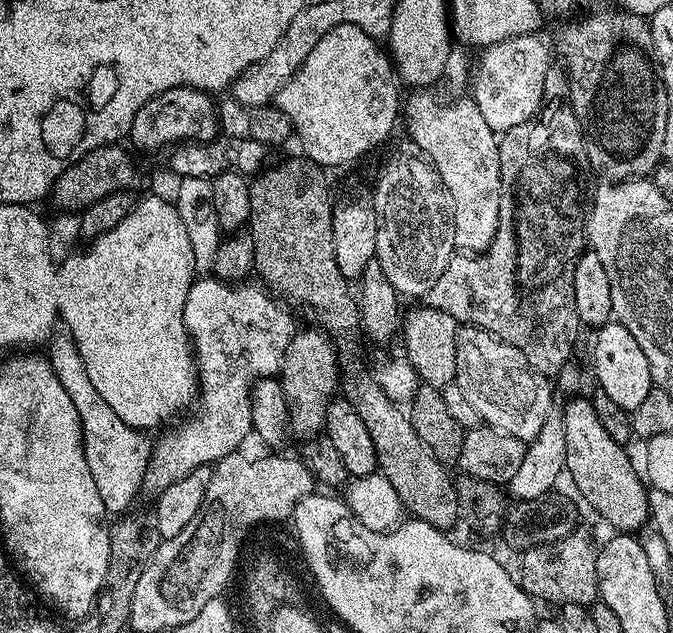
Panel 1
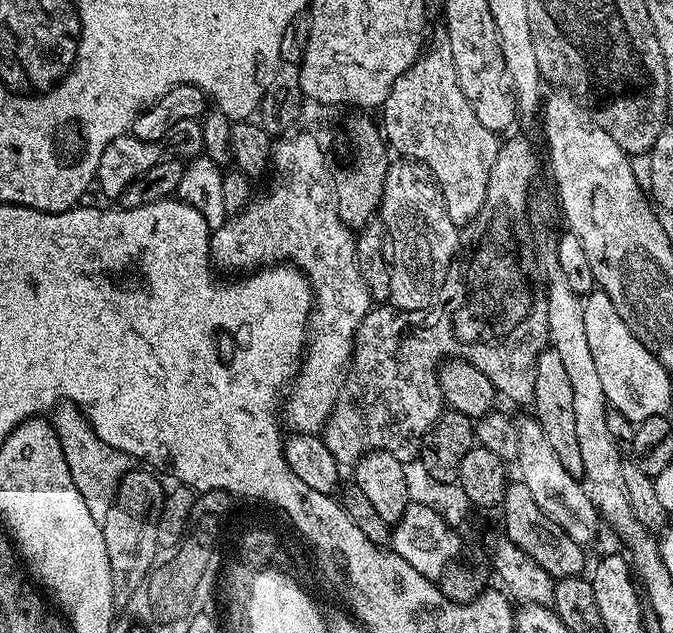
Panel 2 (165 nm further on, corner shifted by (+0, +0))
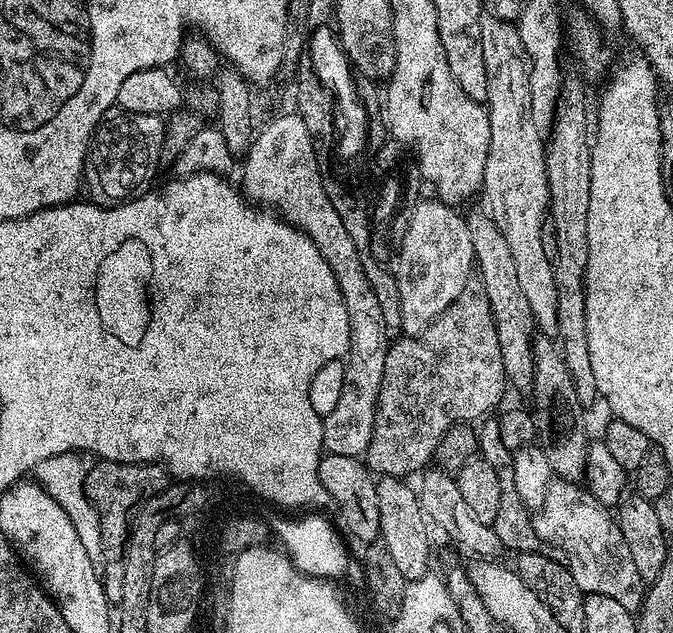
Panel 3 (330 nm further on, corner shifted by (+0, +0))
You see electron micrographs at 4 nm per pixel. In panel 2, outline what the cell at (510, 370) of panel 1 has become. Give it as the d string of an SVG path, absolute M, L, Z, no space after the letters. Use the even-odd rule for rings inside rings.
M528 418L525 424L519 425L520 430L520 467L519 479L530 488L534 502L541 515L546 514L549 520L563 535L578 542L582 546L588 546L600 527L599 512L590 502L588 492L583 483L558 462L558 454L546 442L546 434L542 434L542 426L535 419Z

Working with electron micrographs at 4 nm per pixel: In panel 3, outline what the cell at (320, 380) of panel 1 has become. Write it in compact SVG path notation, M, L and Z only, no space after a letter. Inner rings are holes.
M483 287L465 288L460 297L426 331L419 336L402 336L399 339L397 344L395 341L389 347L383 366L374 434L364 461L375 475L408 478L410 474L429 467L446 430L456 424L479 421L491 413L488 412L491 408L499 406L506 389L506 377L502 366L502 350L498 350L498 330L494 326L490 302Z

